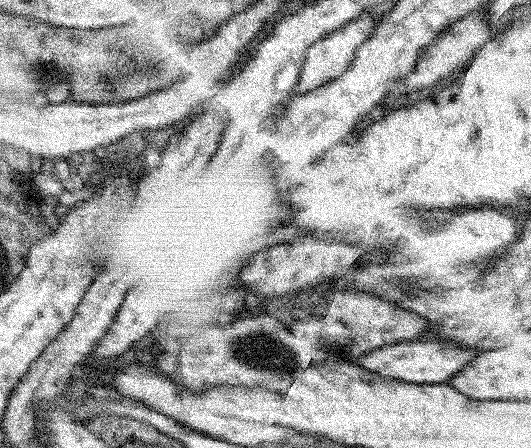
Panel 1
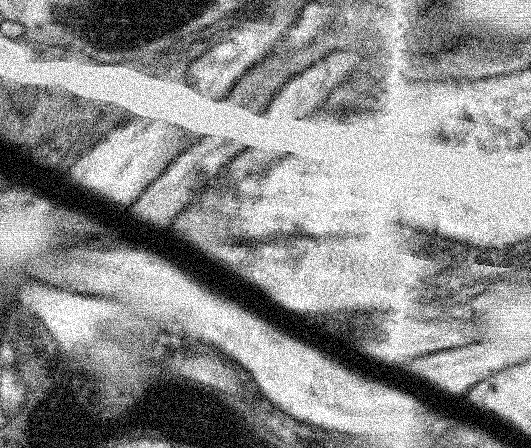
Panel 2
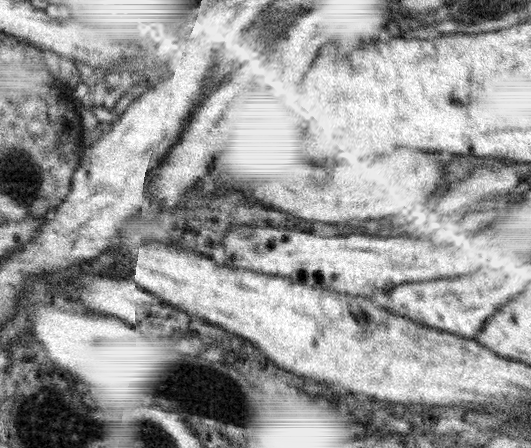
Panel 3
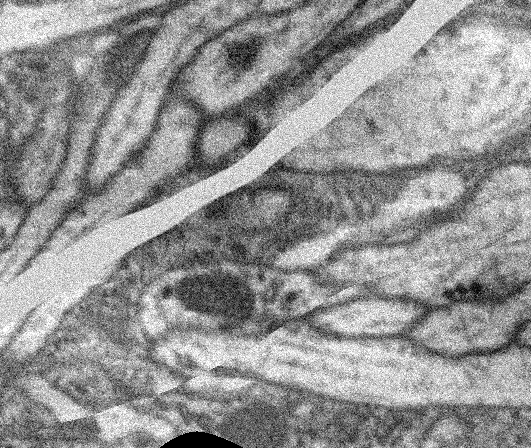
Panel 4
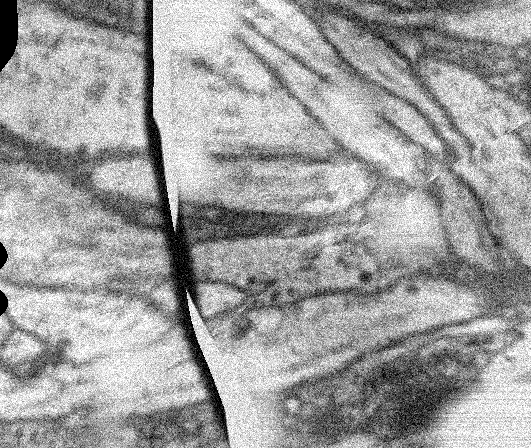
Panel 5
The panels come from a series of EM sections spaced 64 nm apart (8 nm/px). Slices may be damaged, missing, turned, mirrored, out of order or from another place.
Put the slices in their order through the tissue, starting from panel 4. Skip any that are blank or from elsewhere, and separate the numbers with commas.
4, 1, 5, 3, 2

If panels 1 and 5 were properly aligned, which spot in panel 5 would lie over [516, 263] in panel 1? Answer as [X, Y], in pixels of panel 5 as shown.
[98, 215]

